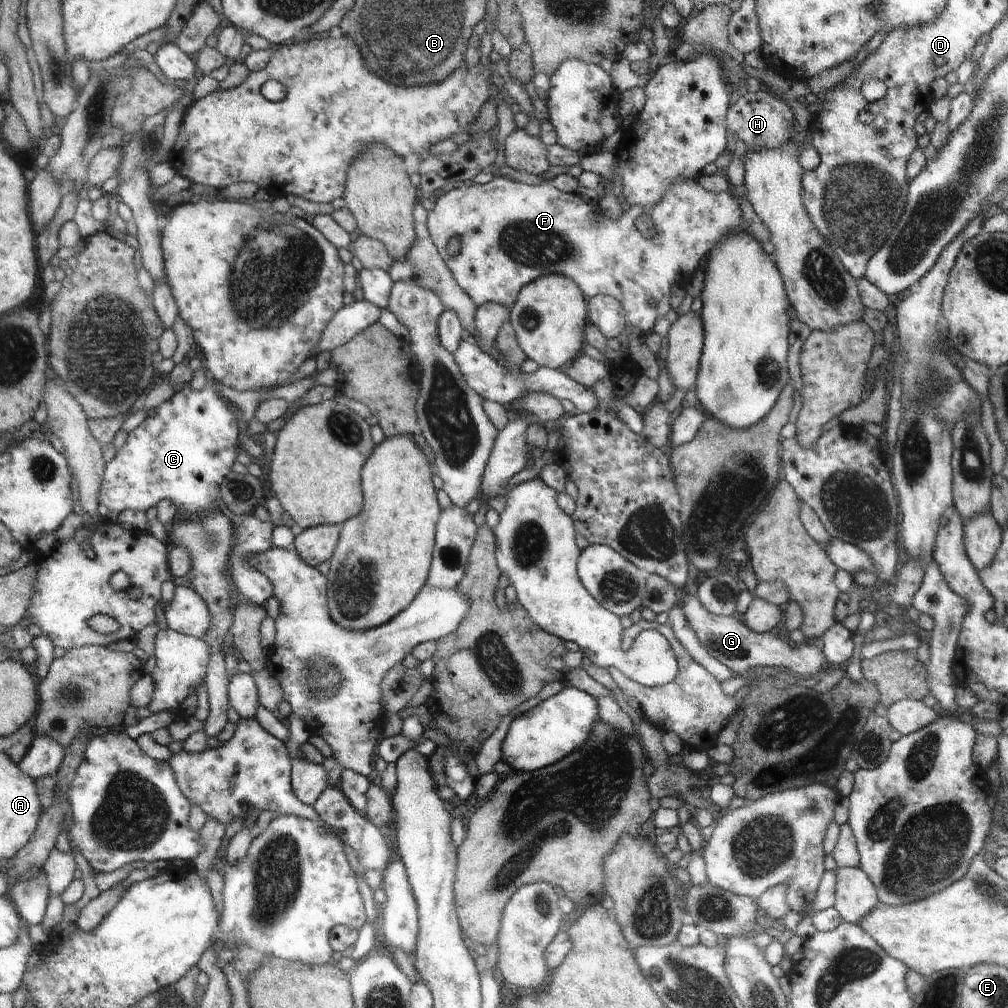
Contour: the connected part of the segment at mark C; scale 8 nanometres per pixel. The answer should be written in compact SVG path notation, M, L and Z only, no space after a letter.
M209 377L207 386L200 392L192 390L190 384L176 390L168 402L162 402L156 408L155 416L147 416L146 420L128 434L124 446L116 452L116 456L105 466L104 480L100 488L100 505L103 507L102 519L116 522L118 514L126 510L145 512L156 507L161 500L170 500L176 510L194 518L214 502L220 484L230 474L230 468L236 460L236 440L238 426L234 410L228 402L220 400L218 390L222 390L220 382Z

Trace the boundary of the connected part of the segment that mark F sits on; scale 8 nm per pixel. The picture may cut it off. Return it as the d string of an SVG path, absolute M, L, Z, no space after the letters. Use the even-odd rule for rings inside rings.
M496 174L488 184L463 184L445 193L438 193L436 206L428 212L427 224L431 241L444 264L448 266L452 278L477 307L485 305L486 302L511 307L526 285L546 274L567 276L581 288L586 298L606 295L618 300L624 308L626 319L626 328L618 336L622 344L618 351L622 357L602 362L582 354L571 362L567 374L574 382L582 384L588 390L594 390L594 386L602 380L610 380L613 388L618 390L618 380L622 376L637 379L643 375L630 355L628 337L634 330L637 330L641 337L651 334L656 320L660 316L666 316L670 308L672 284L680 278L686 280L692 270L697 270L698 262L708 252L713 252L714 246L718 246L722 238L726 238L728 234L744 232L748 228L748 222L742 220L738 206L740 204L732 200L729 191L710 192L698 182L688 180L672 184L656 206L648 208L632 205L629 210L623 211L620 217L611 219L600 210L598 203L588 204L576 192L566 194L555 188L553 181L530 185ZM640 213L648 213L652 218L654 236L648 238L638 232L636 218ZM452 238L460 240L460 252L456 256L450 256L446 249Z

